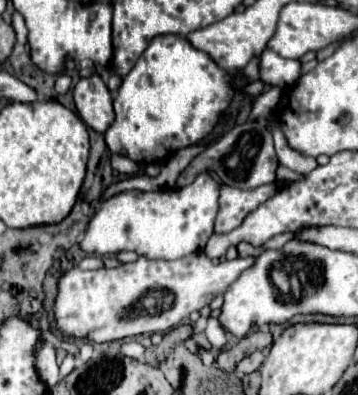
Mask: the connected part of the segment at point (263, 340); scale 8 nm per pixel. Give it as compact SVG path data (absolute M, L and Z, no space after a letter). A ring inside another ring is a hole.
M254 331L250 335L246 335L244 339L240 339L232 349L228 351L220 351L218 353L218 367L224 369L224 371L234 371L230 367L234 367L240 359L244 359L246 355L254 353L256 349L266 349L268 345L272 345L272 335L270 331ZM226 355L226 357L224 357Z

